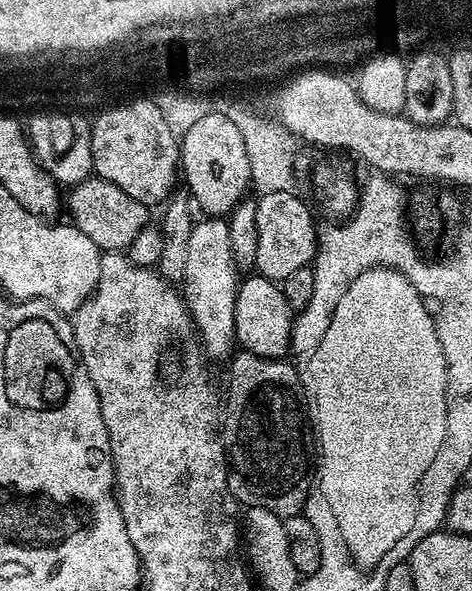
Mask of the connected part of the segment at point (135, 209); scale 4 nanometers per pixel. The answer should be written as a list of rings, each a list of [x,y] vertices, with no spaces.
[[[97,175],[87,177],[73,186],[69,193],[69,220],[103,251],[129,250],[132,239],[136,239],[136,235],[140,235],[140,231],[151,224],[151,210],[144,203],[132,199],[132,195],[127,195],[125,191],[120,191],[116,183],[108,183]]]

